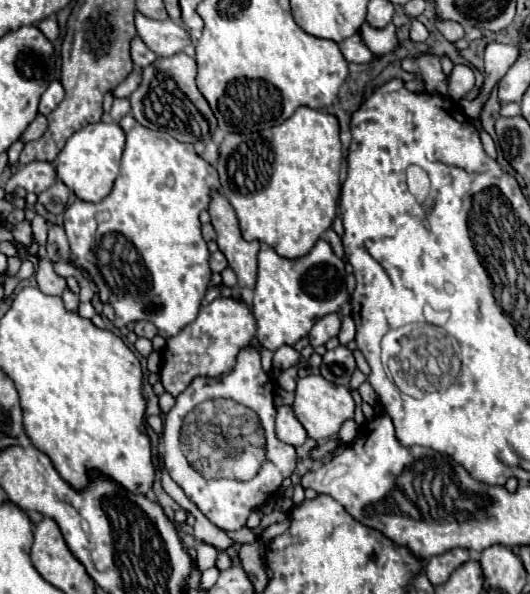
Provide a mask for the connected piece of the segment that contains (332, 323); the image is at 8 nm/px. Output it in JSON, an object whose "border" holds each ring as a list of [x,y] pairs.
{"border":[[[331,313],[331,315],[321,317],[321,319],[313,325],[313,329],[309,331],[309,343],[311,343],[311,347],[317,349],[317,347],[325,345],[331,337],[337,337],[339,327],[341,327],[341,319],[339,319],[337,313]]]}

